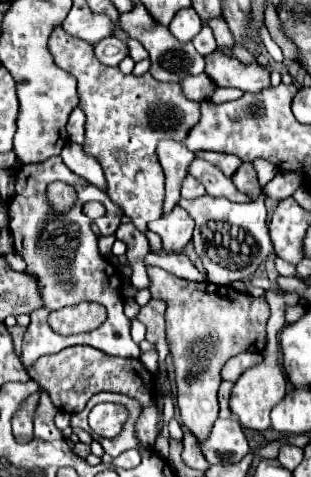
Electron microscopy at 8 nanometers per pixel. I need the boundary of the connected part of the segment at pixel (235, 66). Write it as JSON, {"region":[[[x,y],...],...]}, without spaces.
{"region":[[[213,52],[205,56],[205,62],[205,74],[217,86],[233,86],[243,92],[259,92],[269,86],[269,70],[259,64],[247,66],[223,52]]]}

